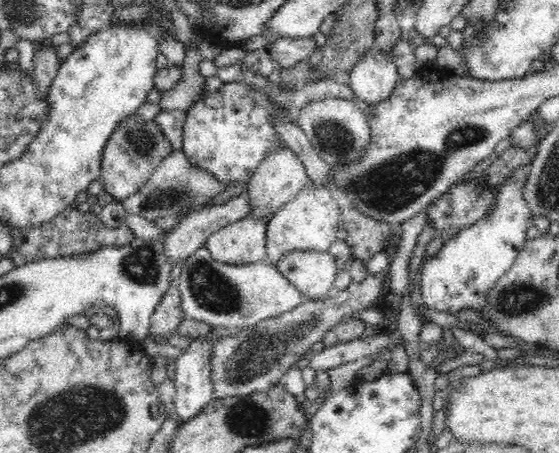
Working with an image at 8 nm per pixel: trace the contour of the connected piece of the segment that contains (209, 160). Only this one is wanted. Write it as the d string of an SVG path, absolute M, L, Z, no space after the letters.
M244 81L225 83L217 91L209 93L209 95L203 100L194 102L194 106L188 112L186 112L186 120L182 135L182 150L185 152L185 155L187 155L187 158L189 158L189 162L191 162L194 167L199 167L204 171L209 171L212 175L215 175L217 181L225 182L225 186L231 187L241 182L248 183L251 177L253 177L253 173L257 171L259 165L261 165L260 163L270 154L273 147L275 147L277 144L285 144L280 141L280 137L278 137L276 132L276 127L272 125L272 117L275 114L278 114L281 110L285 109L278 107L275 102L270 102L267 100L263 94L257 92L253 86L248 86L246 83L244 83Z

